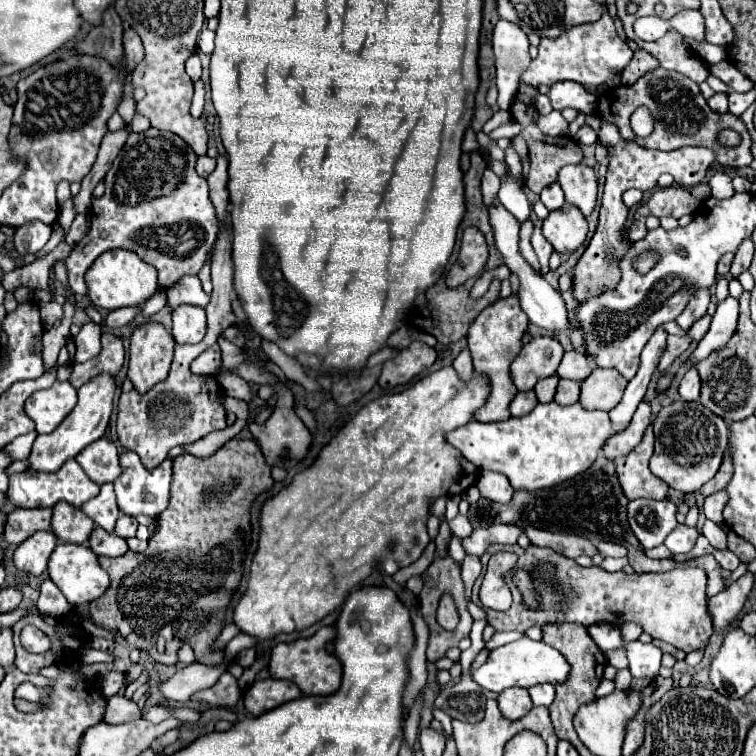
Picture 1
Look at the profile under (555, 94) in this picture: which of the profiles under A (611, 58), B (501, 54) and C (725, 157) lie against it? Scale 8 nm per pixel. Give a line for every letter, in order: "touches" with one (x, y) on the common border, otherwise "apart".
A: touches (567, 80)
B: apart
C: touches (596, 104)

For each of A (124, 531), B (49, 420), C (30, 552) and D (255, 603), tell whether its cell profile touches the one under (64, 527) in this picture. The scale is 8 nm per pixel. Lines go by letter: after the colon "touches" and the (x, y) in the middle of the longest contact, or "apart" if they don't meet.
A: apart
B: apart
C: touches (54, 534)
D: apart

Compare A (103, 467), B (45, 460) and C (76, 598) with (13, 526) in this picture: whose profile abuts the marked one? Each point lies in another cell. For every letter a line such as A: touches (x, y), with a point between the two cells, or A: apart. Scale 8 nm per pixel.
A: apart
B: apart
C: apart

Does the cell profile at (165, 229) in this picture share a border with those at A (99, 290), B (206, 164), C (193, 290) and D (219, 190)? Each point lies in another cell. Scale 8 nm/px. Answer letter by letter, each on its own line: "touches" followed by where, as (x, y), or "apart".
A: touches (128, 250)
B: touches (196, 169)
C: touches (180, 278)
D: touches (212, 201)

